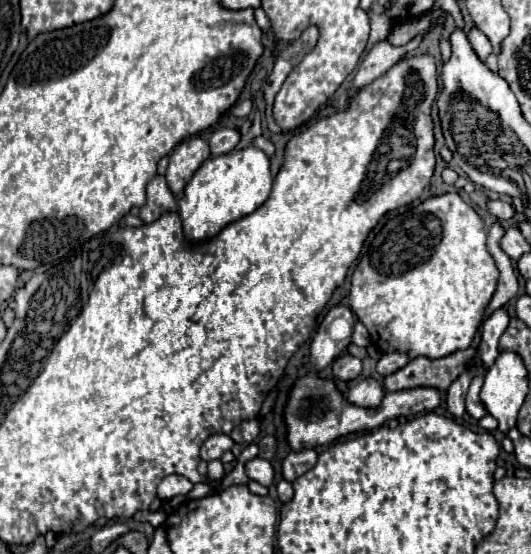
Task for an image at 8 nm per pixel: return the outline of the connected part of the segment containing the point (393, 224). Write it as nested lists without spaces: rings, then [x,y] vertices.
[[[446,192],[420,202],[382,226],[352,274],[350,306],[370,332],[372,344],[382,352],[406,352],[410,358],[442,358],[472,344],[496,282],[498,268],[486,248],[482,218],[456,192]]]

